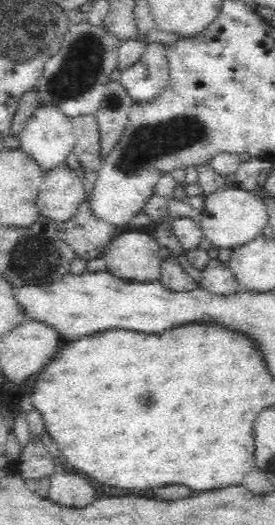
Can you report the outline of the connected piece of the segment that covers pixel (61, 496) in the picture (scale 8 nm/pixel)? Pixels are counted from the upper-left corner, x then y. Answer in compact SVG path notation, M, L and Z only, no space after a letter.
M58 469L48 480L47 500L55 505L79 508L96 498L93 486L76 474L67 474Z

